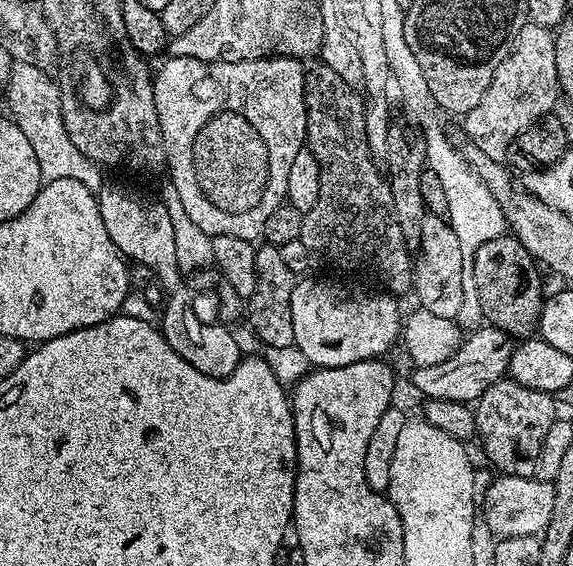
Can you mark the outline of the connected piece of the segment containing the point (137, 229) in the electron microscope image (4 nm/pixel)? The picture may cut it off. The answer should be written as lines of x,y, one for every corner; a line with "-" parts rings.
107,185
99,190
97,196
107,234
121,256
131,262
136,261
156,275
161,289
168,296
168,302
164,307
162,305
162,332
170,347
174,347
174,351
178,351
178,355
182,355
182,359
186,359
190,367
198,367
202,375
230,376
236,370
238,360
234,335
231,328
223,324
207,325
200,321
199,315
192,310
191,301
194,297
187,280
182,277
182,267
177,263
175,216
166,210
158,197
152,197
151,200
130,187

